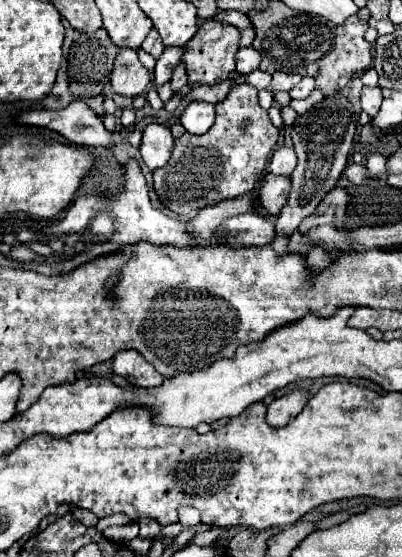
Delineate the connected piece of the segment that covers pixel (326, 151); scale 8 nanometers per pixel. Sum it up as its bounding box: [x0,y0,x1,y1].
[271,92,359,254]

